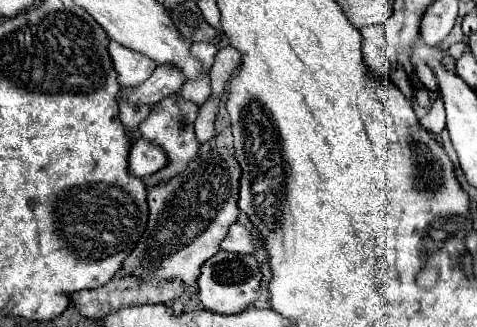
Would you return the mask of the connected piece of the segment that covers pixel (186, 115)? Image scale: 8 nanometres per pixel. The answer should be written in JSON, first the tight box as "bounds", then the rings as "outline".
{"bounds":[138,93,198,187],"outline":[[[178,93],[176,95],[168,95],[166,99],[162,99],[160,103],[156,103],[150,111],[150,115],[140,123],[138,131],[144,139],[150,139],[154,143],[158,143],[166,155],[168,155],[168,163],[162,171],[146,177],[146,185],[148,187],[154,187],[166,179],[172,179],[174,175],[182,173],[186,167],[188,167],[188,161],[194,159],[198,155],[198,139],[194,135],[194,121],[196,121],[196,115],[198,115],[198,105],[192,103],[192,101],[186,101],[184,97],[180,97]]]}

